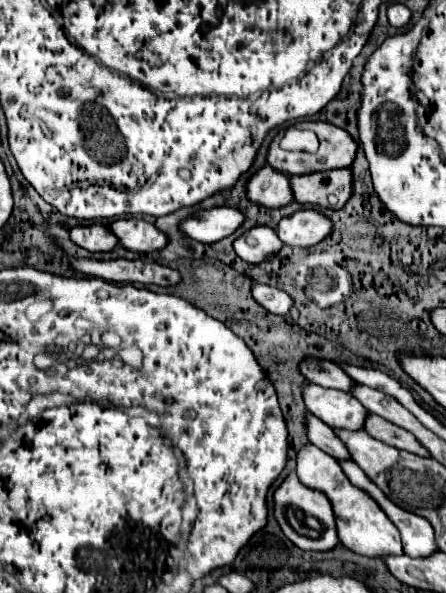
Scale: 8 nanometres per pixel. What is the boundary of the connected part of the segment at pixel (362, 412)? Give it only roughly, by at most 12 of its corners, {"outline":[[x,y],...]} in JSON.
{"outline":[[304,385],[310,413],[330,427],[362,429],[368,411],[356,397]]}

